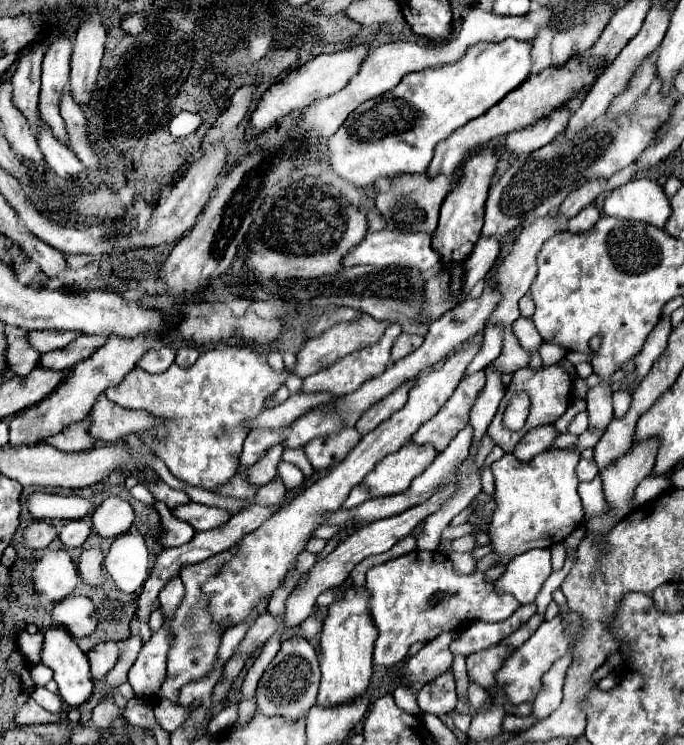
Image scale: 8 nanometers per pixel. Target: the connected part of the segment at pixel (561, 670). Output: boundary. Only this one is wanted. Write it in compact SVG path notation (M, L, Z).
M566 653L542 677L542 689L534 699L536 721L546 719L554 709L558 709L558 705L562 701L562 685L564 685L564 677L566 677L566 669L570 667L570 661L572 661L572 657L570 657L570 653Z

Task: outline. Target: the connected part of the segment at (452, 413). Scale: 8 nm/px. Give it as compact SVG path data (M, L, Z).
M484 371L466 375L448 403L430 421L426 421L410 441L416 445L432 445L438 451L444 451L452 437L468 423L470 407L474 405L474 399L484 381Z

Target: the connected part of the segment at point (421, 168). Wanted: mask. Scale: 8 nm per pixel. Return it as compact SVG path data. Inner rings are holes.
M506 39L502 43L476 43L466 55L448 65L408 73L392 91L362 103L354 109L342 127L330 137L330 165L334 173L338 173L344 181L354 187L370 187L380 177L394 177L398 173L424 173L434 157L434 149L438 141L450 137L458 127L468 121L484 115L490 107L494 107L506 93L516 89L532 71L532 43Z

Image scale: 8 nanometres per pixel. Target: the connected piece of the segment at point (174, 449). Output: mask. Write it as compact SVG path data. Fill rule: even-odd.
M218 343L216 347L206 349L198 357L198 361L190 367L180 367L178 363L172 363L164 373L156 373L156 375L136 367L122 379L120 385L110 387L104 393L112 403L124 409L146 411L158 417L162 423L144 429L140 433L140 439L146 445L150 445L156 457L160 457L166 463L166 467L176 479L210 491L216 485L226 483L236 473L238 459L242 453L242 443L250 431L248 423L254 421L266 409L266 399L274 393L274 389L286 383L286 377L288 377L286 373L276 371L268 363L264 363L254 347Z

